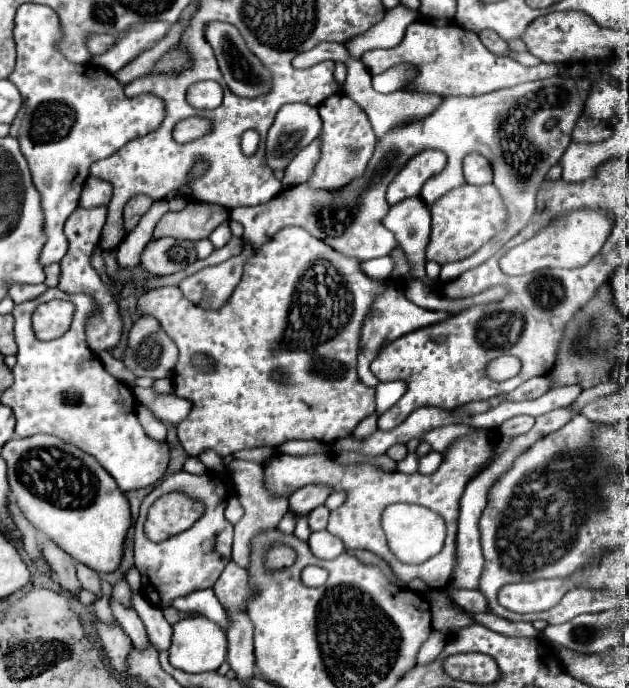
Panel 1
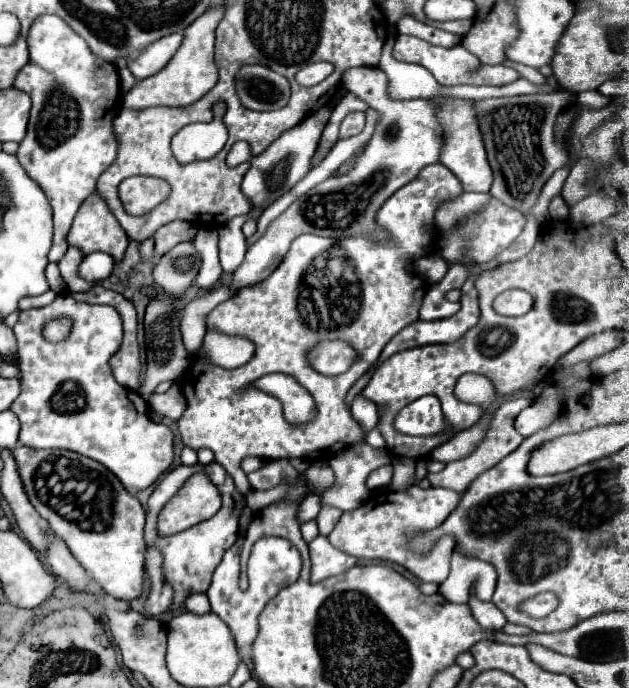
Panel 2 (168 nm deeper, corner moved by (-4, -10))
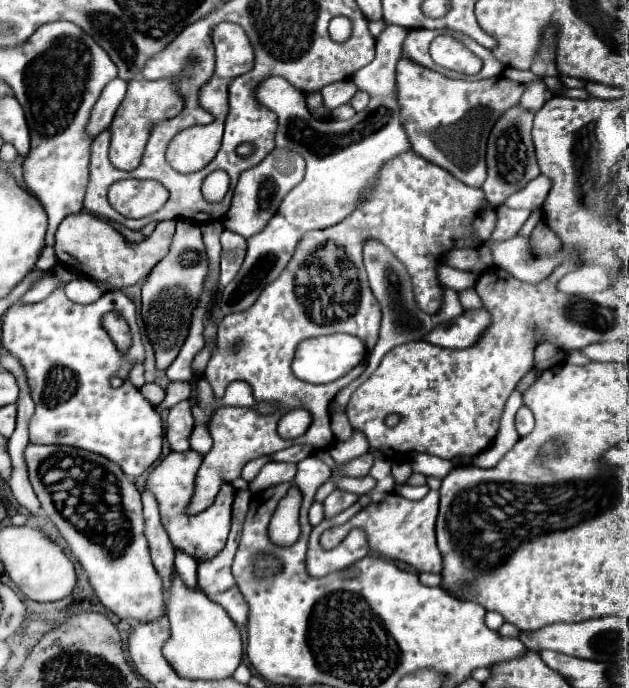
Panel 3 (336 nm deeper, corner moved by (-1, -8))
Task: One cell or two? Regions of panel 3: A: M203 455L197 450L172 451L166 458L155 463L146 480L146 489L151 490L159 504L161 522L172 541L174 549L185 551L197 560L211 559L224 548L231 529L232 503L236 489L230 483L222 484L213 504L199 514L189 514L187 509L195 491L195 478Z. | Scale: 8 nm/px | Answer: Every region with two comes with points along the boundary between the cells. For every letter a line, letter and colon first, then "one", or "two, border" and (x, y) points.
A: one

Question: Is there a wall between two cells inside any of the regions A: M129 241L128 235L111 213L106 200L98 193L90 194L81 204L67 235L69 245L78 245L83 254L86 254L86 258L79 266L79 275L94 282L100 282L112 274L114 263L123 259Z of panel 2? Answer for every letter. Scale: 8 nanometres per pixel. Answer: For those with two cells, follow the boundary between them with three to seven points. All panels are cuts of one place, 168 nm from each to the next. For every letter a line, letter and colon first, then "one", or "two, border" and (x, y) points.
A: two, border (86, 255), (92, 251), (104, 251), (114, 262)

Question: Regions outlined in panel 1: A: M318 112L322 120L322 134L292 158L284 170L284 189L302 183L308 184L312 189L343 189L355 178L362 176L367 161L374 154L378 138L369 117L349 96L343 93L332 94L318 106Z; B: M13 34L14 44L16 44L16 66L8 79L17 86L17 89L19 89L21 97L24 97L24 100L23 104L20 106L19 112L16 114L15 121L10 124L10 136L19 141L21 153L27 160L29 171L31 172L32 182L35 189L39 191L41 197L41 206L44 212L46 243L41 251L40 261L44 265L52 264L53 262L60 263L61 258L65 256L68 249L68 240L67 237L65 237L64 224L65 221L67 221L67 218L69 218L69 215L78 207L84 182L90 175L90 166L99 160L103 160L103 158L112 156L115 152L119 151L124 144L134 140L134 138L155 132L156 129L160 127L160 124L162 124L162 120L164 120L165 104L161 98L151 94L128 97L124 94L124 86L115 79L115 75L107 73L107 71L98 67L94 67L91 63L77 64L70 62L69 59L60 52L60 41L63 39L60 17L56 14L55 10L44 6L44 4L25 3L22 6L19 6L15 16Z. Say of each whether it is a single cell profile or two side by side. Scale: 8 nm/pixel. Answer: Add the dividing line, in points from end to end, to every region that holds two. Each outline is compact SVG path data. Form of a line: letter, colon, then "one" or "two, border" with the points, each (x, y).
A: two, border (320, 137), (319, 158), (306, 183)
B: one

